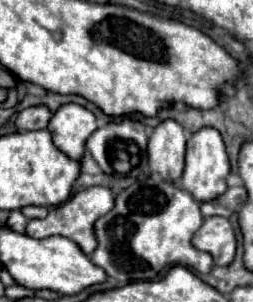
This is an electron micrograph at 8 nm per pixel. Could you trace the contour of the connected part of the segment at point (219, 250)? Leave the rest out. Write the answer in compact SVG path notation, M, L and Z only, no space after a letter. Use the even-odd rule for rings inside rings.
M223 216L205 218L203 226L193 236L193 246L209 252L217 266L227 266L235 258L237 240L231 222Z

